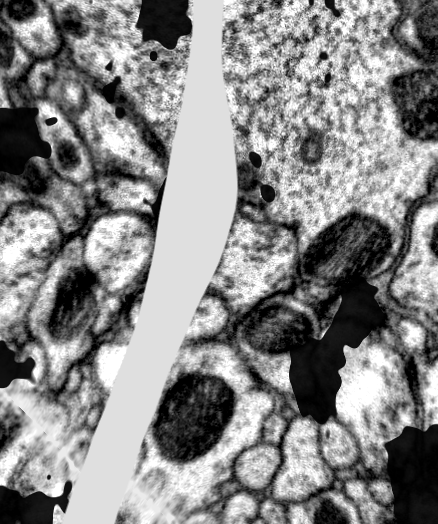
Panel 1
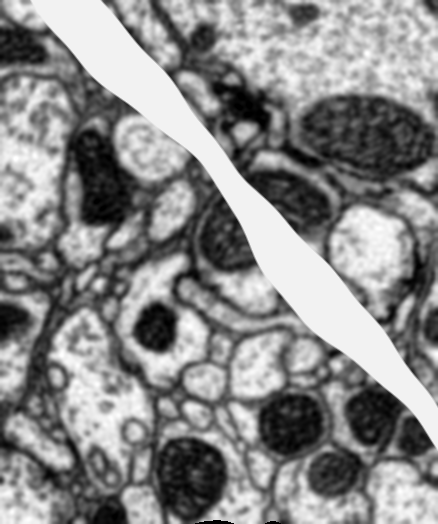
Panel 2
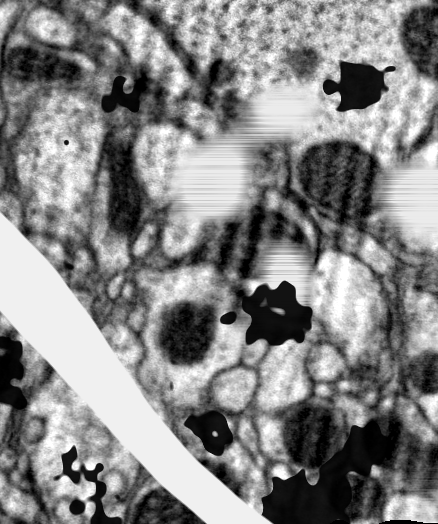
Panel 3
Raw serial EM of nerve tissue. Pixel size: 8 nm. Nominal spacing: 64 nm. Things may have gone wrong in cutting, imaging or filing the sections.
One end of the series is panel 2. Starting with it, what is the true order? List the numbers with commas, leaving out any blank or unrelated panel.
2, 3, 1

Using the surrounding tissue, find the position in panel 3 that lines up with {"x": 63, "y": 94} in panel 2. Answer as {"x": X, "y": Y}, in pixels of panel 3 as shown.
{"x": 96, "y": 102}

